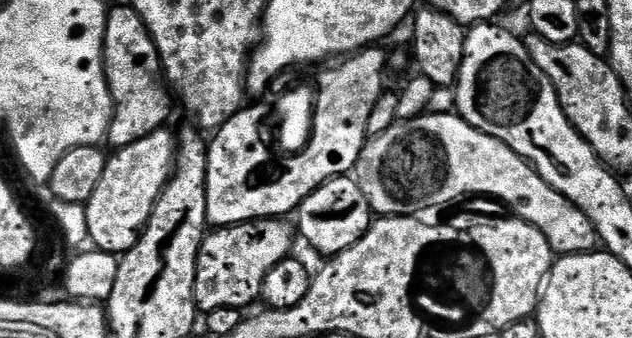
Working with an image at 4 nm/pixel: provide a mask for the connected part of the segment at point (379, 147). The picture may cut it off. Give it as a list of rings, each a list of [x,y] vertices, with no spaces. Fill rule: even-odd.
[[[427,113],[425,115],[418,115],[415,119],[404,119],[393,123],[388,129],[384,129],[384,133],[367,138],[364,149],[358,158],[358,164],[354,166],[352,175],[353,178],[358,180],[358,184],[364,193],[364,197],[368,197],[368,205],[370,206],[371,212],[378,217],[414,213],[417,212],[414,211],[417,207],[438,207],[441,203],[450,203],[453,199],[464,198],[465,195],[491,195],[492,198],[499,199],[502,203],[507,203],[507,205],[514,210],[511,212],[513,212],[517,218],[522,219],[525,223],[530,223],[536,229],[540,229],[540,233],[544,233],[544,237],[548,237],[548,245],[554,250],[555,256],[583,255],[586,251],[595,250],[600,243],[596,229],[592,225],[592,221],[588,221],[588,217],[584,217],[584,213],[580,209],[576,209],[576,205],[572,205],[568,201],[568,197],[564,197],[556,189],[552,189],[552,185],[548,185],[548,181],[541,179],[537,171],[535,171],[525,159],[521,159],[521,157],[519,157],[512,149],[508,149],[508,145],[504,145],[496,137],[492,137],[488,133],[484,133],[472,125],[468,125],[466,120],[457,113]]]

